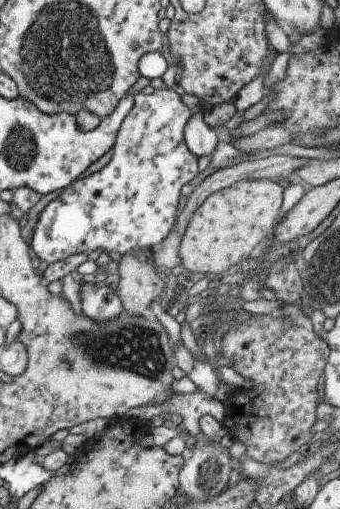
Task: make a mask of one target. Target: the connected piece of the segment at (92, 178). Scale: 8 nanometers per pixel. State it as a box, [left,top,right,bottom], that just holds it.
[29,88,199,264]

